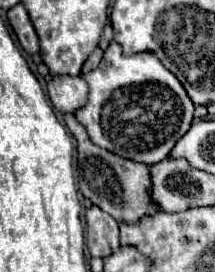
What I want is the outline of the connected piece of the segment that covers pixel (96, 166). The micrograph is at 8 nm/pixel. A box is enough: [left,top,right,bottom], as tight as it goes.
[63,113,161,223]

